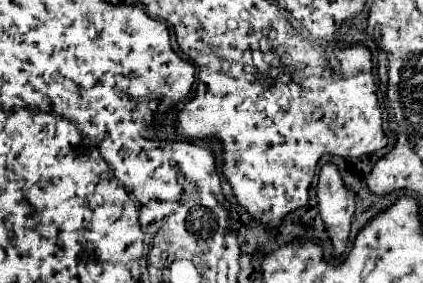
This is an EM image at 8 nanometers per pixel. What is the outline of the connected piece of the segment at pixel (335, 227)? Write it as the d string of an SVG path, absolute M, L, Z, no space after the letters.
M324 165L318 187L318 213L326 225L330 241L334 245L334 257L340 257L346 249L350 223L354 215L354 197L342 183L342 177L334 165Z

